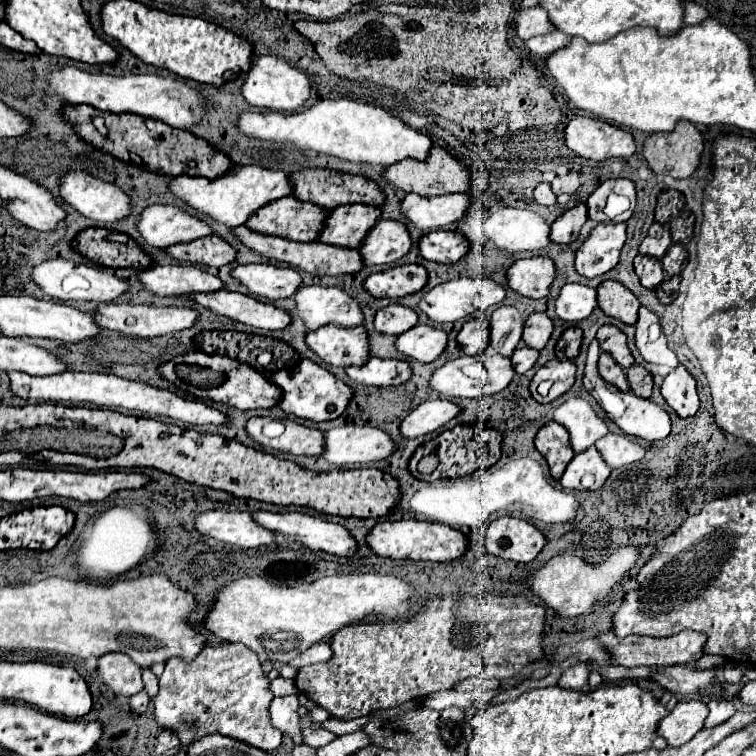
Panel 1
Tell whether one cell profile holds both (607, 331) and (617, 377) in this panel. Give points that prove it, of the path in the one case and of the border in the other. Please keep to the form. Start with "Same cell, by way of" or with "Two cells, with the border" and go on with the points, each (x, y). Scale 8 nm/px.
Two cells, with the border (602, 352), (610, 353), (613, 356), (613, 359), (615, 359), (615, 361), (621, 367), (623, 367), (624, 370), (626, 370)

